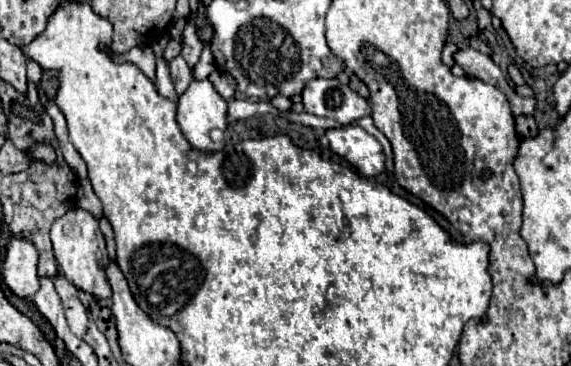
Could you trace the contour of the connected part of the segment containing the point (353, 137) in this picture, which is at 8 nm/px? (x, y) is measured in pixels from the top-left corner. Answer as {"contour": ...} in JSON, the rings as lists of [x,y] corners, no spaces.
{"contour":[[[343,126],[343,128],[327,130],[320,139],[320,145],[345,158],[361,176],[377,176],[385,168],[385,154],[381,152],[381,144],[377,144],[377,140],[369,136],[369,132],[365,132],[361,126]]]}

